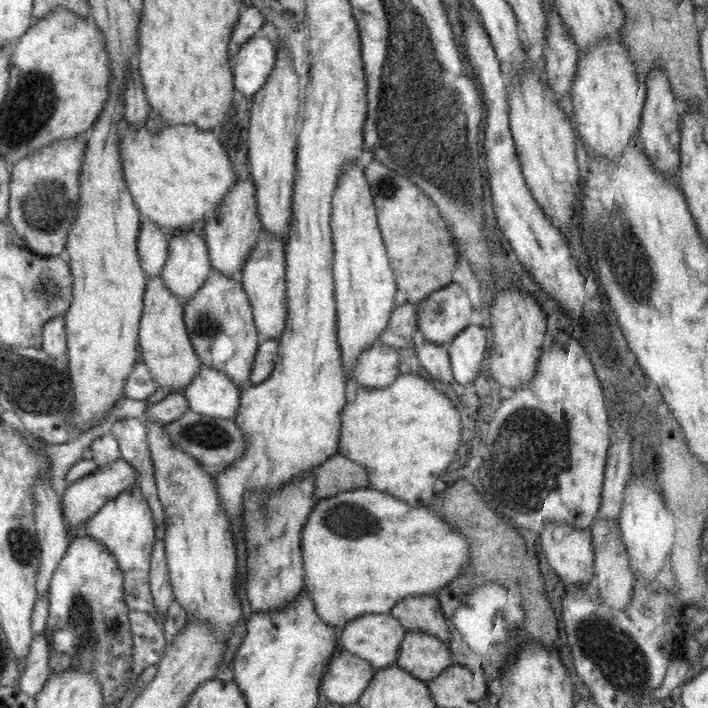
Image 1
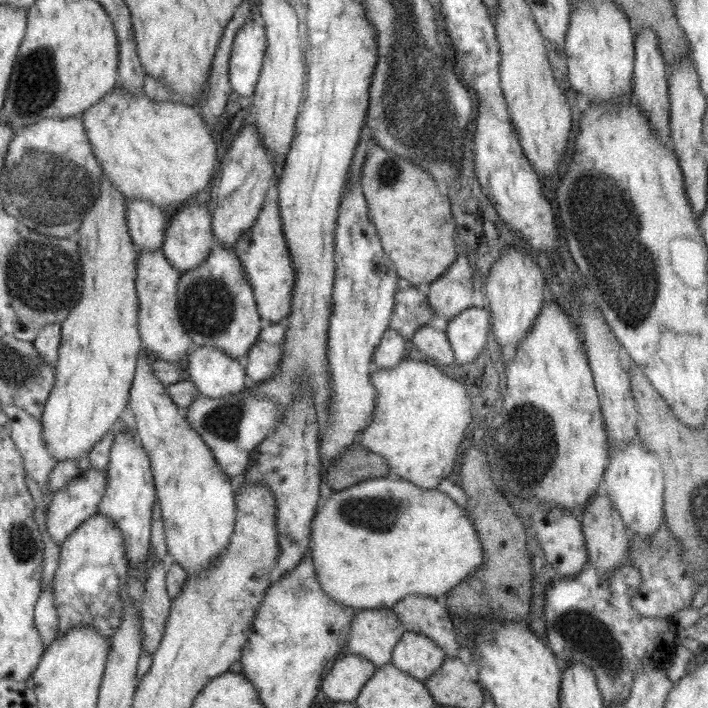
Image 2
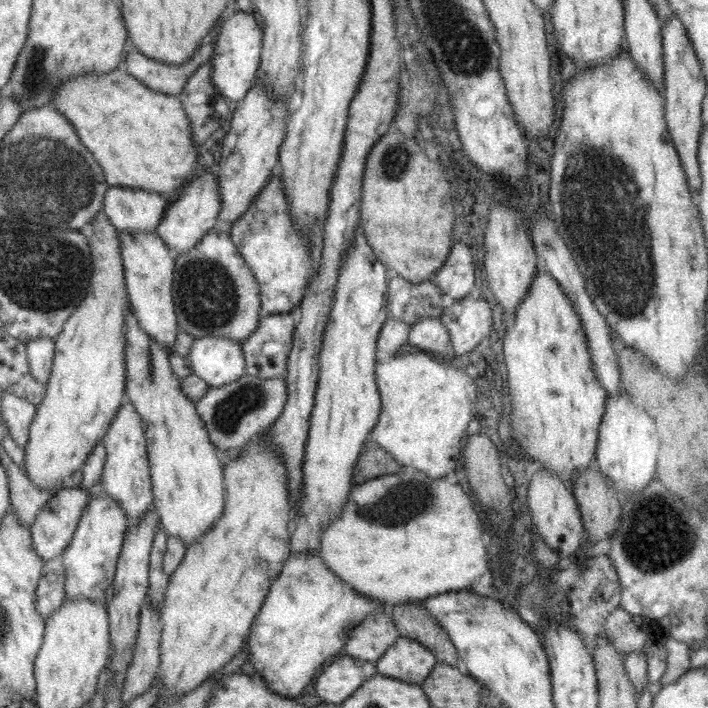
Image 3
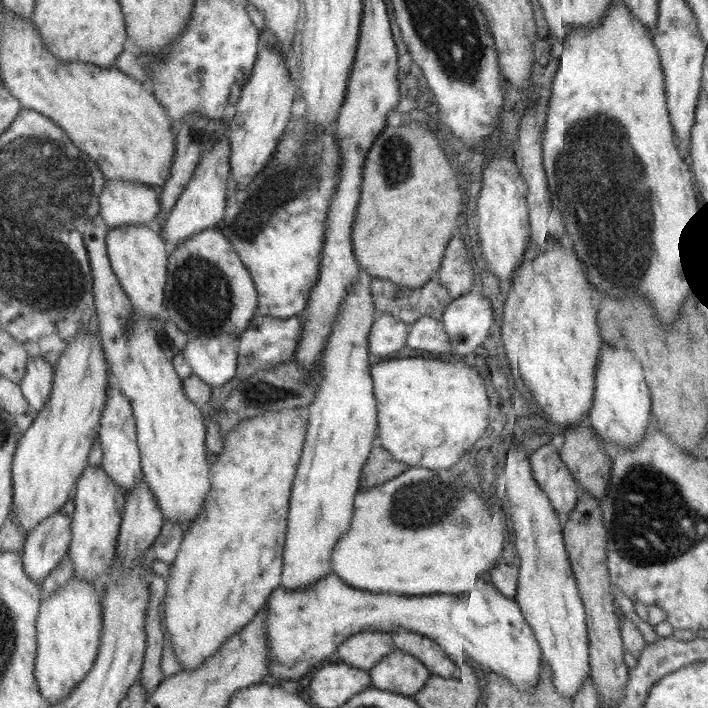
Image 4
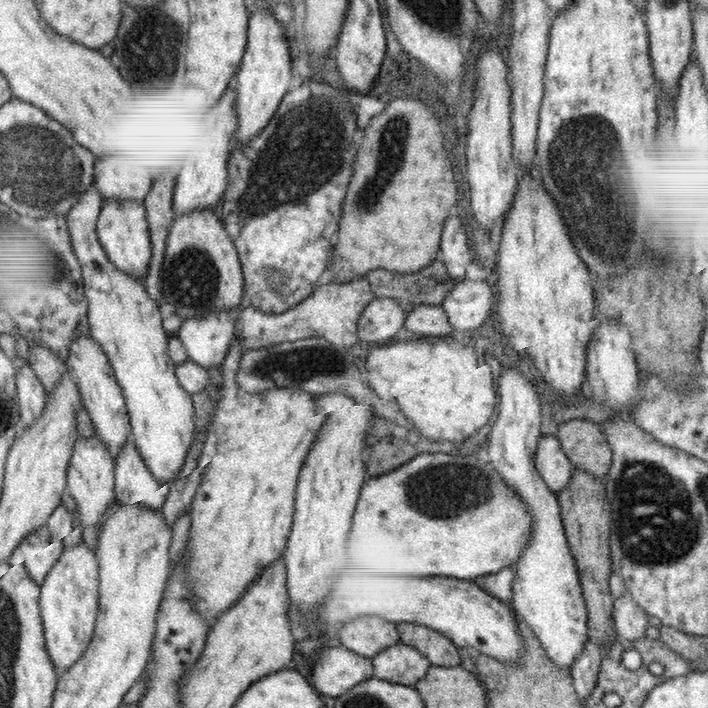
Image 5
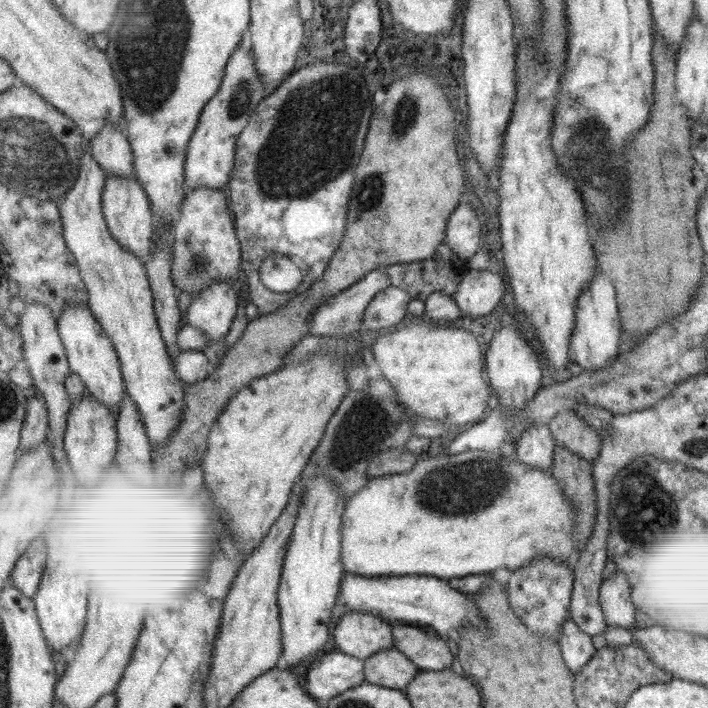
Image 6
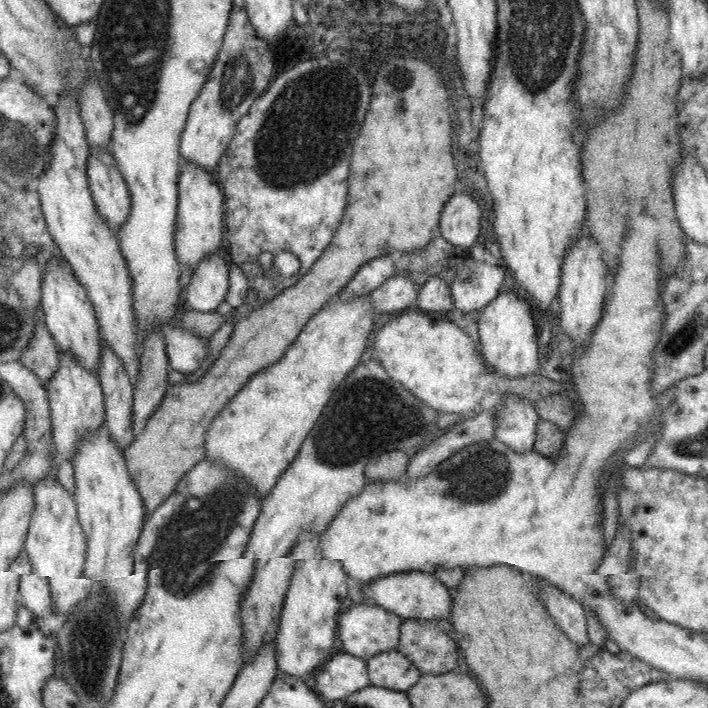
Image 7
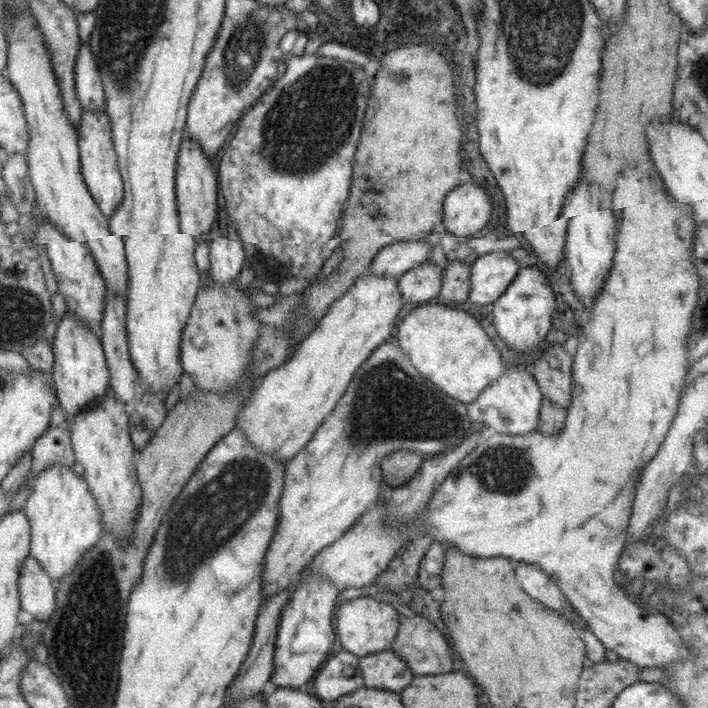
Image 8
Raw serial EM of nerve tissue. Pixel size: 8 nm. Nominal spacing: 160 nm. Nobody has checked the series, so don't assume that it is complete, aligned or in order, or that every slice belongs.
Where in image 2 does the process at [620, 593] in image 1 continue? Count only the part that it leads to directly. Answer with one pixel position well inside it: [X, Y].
[606, 539]

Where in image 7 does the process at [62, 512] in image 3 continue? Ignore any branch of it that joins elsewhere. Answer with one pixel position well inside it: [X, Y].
[34, 591]

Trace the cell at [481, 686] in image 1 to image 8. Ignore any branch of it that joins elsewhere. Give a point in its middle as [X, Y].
[440, 703]

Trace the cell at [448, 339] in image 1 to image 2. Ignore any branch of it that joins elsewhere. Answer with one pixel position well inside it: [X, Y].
[451, 295]

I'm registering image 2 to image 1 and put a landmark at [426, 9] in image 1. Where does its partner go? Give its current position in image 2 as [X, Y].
[428, 2]

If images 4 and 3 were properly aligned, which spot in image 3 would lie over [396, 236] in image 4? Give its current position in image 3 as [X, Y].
[397, 227]

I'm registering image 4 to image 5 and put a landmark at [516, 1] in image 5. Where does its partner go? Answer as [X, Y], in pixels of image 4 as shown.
[521, 7]

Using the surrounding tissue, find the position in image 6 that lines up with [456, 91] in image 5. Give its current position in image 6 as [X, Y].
[462, 88]

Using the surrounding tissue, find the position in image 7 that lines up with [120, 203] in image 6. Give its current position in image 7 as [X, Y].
[113, 203]

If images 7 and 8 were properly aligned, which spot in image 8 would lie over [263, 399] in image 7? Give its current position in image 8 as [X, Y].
[276, 399]

